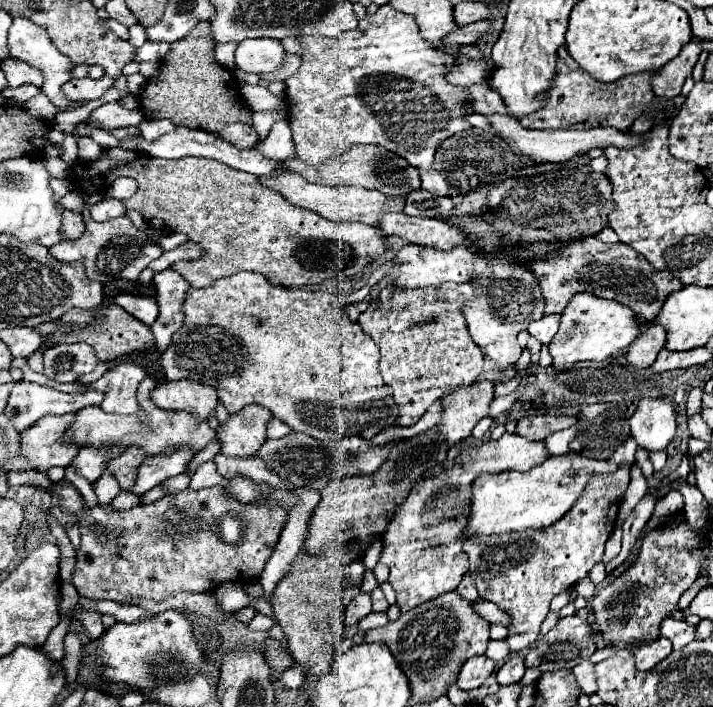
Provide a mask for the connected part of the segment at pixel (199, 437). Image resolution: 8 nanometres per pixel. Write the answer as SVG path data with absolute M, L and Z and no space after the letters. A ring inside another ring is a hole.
M146 376L138 387L138 404L146 412L146 422L138 422L136 418L130 418L130 416L106 414L98 406L88 406L76 412L78 426L70 430L72 438L90 438L86 446L106 446L106 442L118 442L118 446L126 446L126 448L138 446L146 452L146 456L158 456L166 446L186 446L188 444L196 452L206 448L206 444L216 438L216 432L206 422L196 422L192 414L168 412L168 410L158 408L150 398L150 392L154 390L154 386L156 386L156 380Z

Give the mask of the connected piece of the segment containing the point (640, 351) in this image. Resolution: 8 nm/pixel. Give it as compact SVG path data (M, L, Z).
M650 326L642 336L638 336L628 350L628 362L636 368L648 368L654 364L658 352L666 344L666 330L662 326Z

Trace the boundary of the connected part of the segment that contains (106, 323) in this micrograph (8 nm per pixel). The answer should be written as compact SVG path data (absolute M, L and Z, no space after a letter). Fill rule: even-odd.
M114 302L108 304L102 322L94 320L94 316L98 312L100 312L98 308L90 310L90 312L86 312L86 310L70 310L70 314L64 314L64 320L36 326L36 330L42 330L42 334L46 334L46 346L70 344L70 342L86 342L96 350L96 356L100 360L114 360L114 358L120 358L120 356L136 352L136 350L154 348L154 336L152 336L150 326L146 326L144 322L140 322L138 318L128 314L118 304L114 304Z

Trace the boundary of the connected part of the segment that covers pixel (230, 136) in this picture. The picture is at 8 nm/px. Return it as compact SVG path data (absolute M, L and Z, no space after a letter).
M228 124L218 132L226 142L230 142L232 146L244 150L244 148L252 148L258 142L258 134L250 124Z

